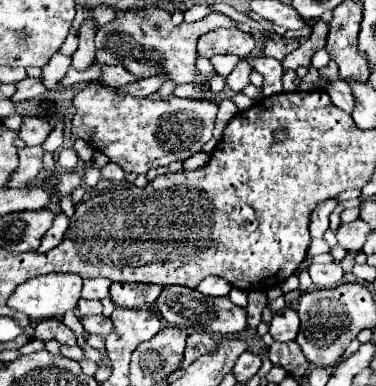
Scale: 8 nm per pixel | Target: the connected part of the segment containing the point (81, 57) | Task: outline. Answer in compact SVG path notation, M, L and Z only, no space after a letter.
M84 21L80 27L78 49L72 55L72 67L86 69L94 63L94 35L96 35L96 23Z

